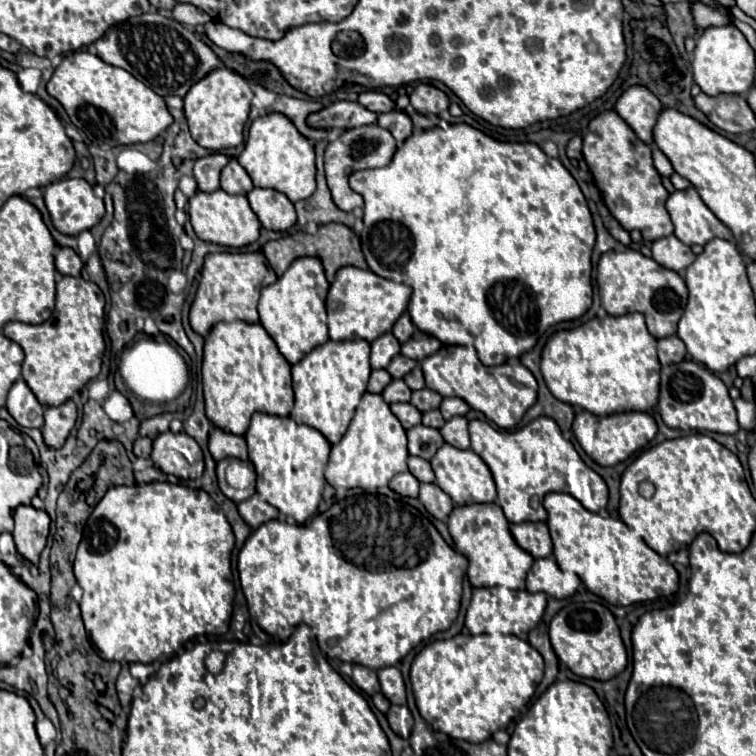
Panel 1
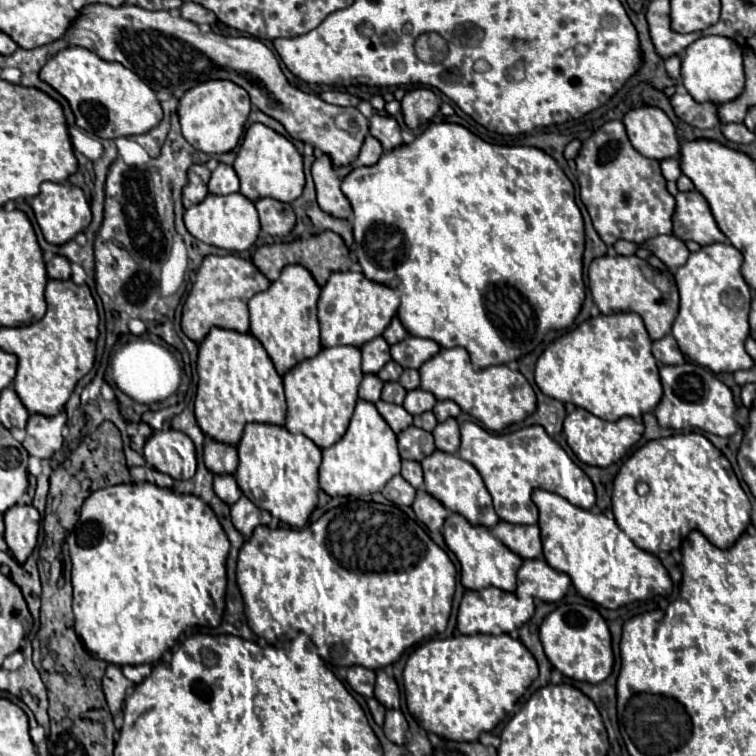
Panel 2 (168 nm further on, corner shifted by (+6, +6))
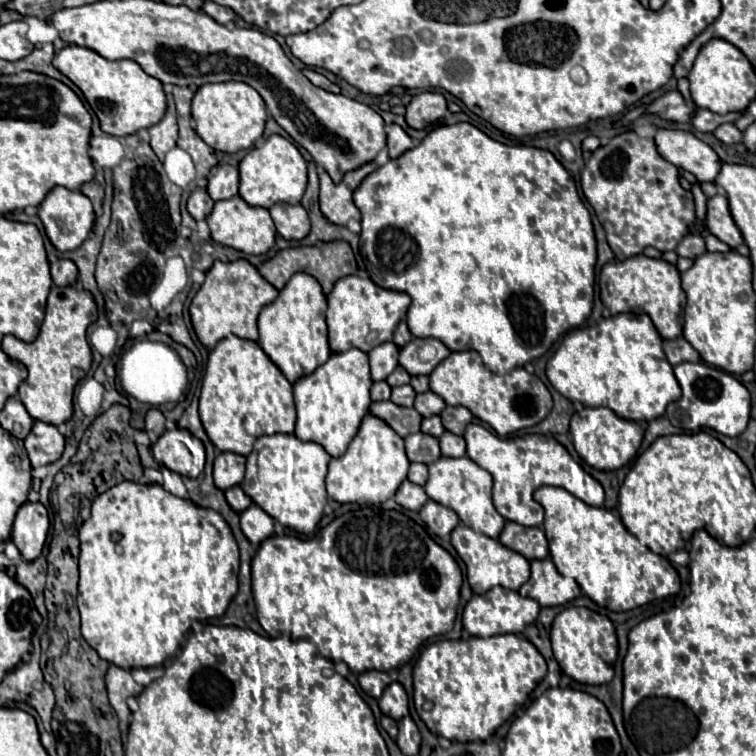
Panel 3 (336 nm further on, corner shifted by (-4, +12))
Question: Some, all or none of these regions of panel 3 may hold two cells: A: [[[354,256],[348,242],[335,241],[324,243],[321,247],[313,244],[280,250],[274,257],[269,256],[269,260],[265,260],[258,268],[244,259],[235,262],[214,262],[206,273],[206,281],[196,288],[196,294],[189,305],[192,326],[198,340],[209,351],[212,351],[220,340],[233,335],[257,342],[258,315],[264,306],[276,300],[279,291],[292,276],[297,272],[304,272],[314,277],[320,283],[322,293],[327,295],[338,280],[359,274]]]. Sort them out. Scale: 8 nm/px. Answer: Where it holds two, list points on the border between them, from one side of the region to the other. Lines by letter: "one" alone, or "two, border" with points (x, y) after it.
A: two, border (257, 268), (257, 271), (278, 291)

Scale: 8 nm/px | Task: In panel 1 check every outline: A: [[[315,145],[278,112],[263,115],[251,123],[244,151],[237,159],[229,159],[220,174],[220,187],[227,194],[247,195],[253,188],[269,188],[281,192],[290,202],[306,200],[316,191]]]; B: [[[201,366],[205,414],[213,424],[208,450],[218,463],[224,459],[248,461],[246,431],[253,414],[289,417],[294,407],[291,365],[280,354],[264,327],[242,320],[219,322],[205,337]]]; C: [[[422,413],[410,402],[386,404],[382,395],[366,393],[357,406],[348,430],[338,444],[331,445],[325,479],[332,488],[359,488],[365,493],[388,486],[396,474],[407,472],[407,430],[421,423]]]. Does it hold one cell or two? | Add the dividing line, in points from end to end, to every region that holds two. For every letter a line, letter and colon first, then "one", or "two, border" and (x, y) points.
A: two, border (237, 159), (237, 162), (255, 186)
B: two, border (213, 427), (215, 426), (228, 433), (244, 437)
C: two, border (389, 405), (389, 410), (406, 431)

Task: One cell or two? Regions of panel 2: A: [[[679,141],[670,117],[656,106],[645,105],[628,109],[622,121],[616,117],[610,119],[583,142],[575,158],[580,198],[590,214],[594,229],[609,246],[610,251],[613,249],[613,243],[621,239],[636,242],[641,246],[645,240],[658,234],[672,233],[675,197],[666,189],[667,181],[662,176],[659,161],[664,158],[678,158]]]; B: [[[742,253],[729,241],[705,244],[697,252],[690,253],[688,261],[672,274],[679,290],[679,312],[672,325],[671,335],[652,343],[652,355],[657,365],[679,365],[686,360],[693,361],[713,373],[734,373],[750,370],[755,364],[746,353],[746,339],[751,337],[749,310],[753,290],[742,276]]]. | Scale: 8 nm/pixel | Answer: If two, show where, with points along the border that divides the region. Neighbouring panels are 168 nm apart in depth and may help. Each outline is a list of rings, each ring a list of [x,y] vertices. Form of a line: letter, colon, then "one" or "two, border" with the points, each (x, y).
A: two, border (622, 121), (629, 141), (641, 153), (658, 161)
B: two, border (670, 335), (678, 347), (686, 359)

